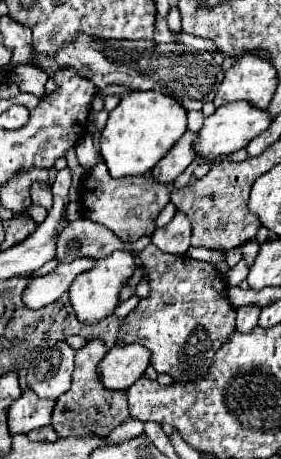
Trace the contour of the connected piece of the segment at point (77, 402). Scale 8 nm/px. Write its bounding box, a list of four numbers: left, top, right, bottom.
[52,339,130,437]

